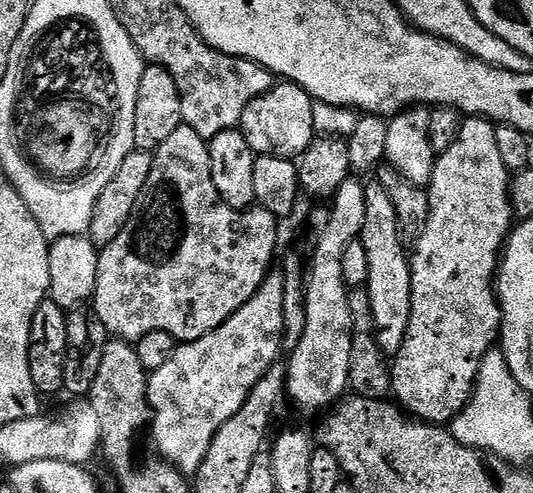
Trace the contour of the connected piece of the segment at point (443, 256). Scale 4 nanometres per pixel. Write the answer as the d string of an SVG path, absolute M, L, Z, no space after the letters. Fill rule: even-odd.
M465 119L454 146L437 155L432 181L426 185L430 218L415 237L416 253L413 251L410 256L410 326L406 326L402 350L398 350L390 364L395 403L407 415L426 424L444 426L460 415L472 396L480 361L493 351L500 334L502 317L496 298L496 274L508 233L514 227L514 217L508 197L510 173L506 162L502 162L495 133L496 125L490 120Z

